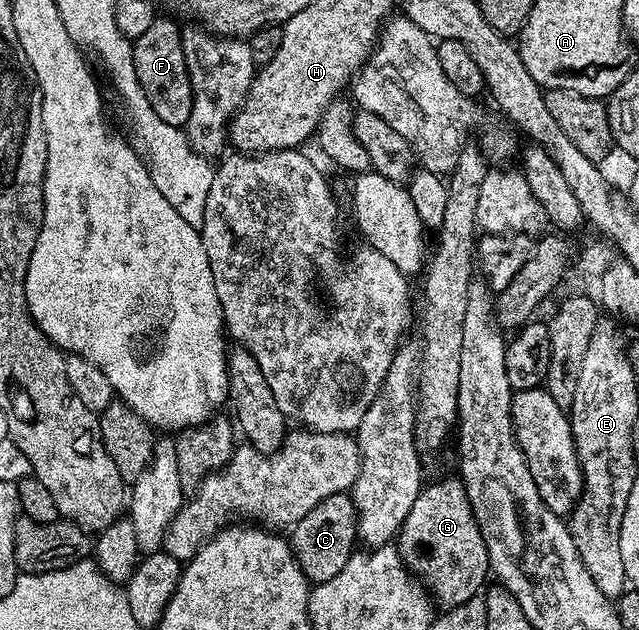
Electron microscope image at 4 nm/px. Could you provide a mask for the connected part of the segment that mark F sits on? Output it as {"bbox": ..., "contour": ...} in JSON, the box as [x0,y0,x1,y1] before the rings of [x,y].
{"bbox":[131,17,193,127],"contour":[[[156,17],[153,24],[142,36],[134,39],[131,55],[133,68],[137,70],[137,80],[157,116],[165,120],[165,124],[186,127],[189,112],[193,106],[193,92],[189,84],[185,52],[183,51],[183,36],[181,26],[169,18]]]}

